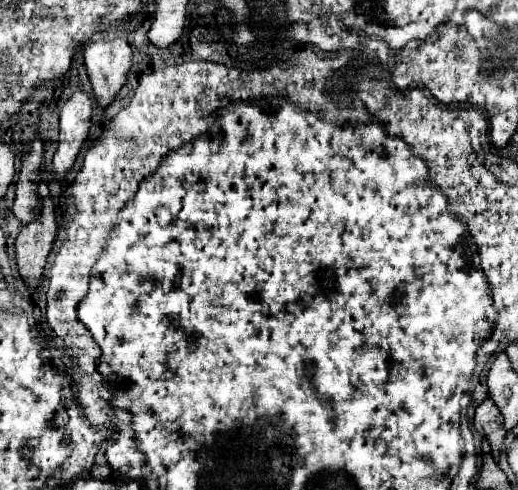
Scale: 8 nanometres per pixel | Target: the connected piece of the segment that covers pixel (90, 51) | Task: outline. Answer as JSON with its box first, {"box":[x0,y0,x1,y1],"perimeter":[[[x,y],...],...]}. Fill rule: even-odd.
{"box":[84,37,132,107],"perimeter":[[[104,37],[84,45],[84,63],[100,107],[112,103],[126,81],[132,51],[126,37]]]}

